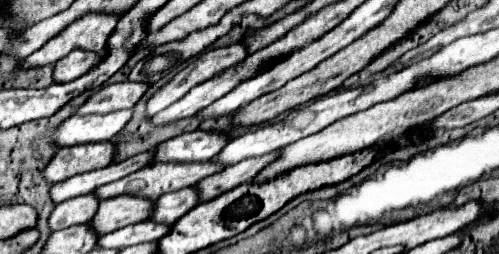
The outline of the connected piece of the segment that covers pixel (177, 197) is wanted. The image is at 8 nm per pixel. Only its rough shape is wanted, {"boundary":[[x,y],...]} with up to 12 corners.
{"boundary":[[194,186],[168,192],[156,200],[150,220],[174,224],[196,204]]}

